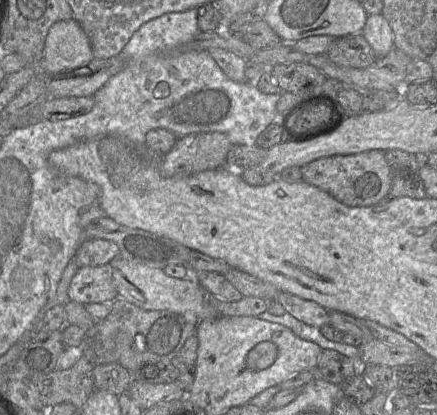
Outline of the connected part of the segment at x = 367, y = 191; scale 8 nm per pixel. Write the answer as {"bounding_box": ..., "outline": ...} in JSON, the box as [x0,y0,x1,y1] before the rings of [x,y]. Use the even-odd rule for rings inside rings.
{"bounding_box":[302,150,391,207],"outline":[[[370,150],[351,155],[332,155],[316,159],[302,168],[302,180],[329,193],[349,207],[370,206],[387,196],[391,187],[391,169],[385,152]]]}

